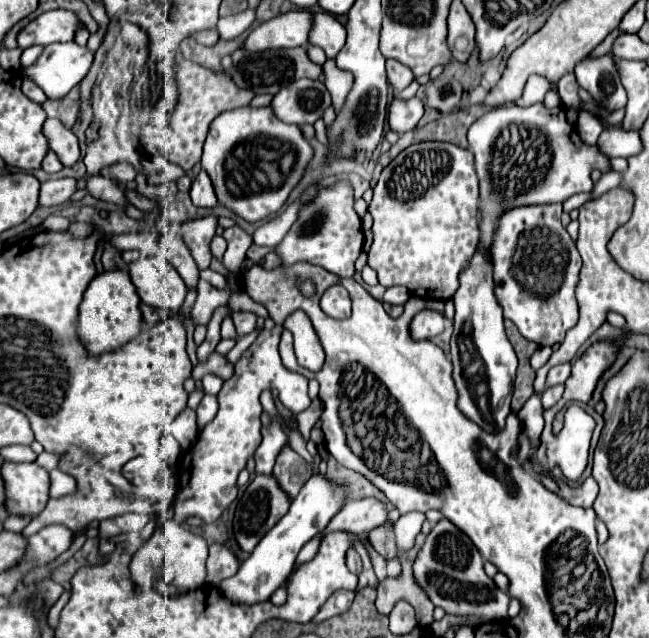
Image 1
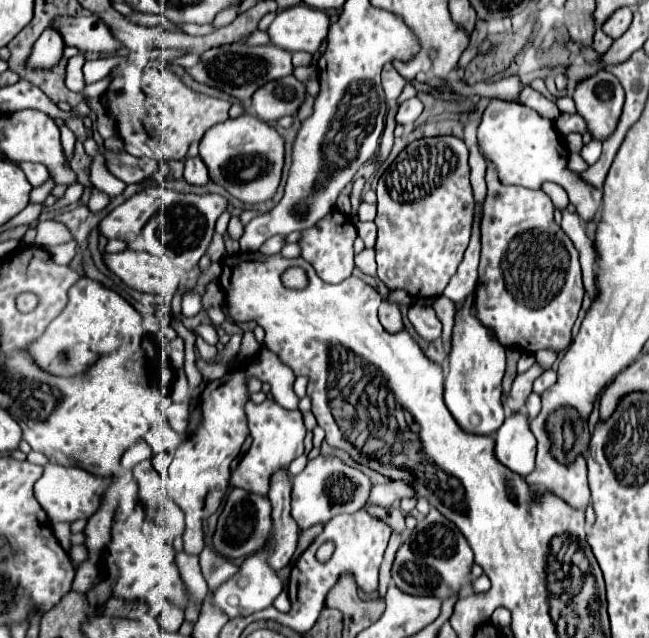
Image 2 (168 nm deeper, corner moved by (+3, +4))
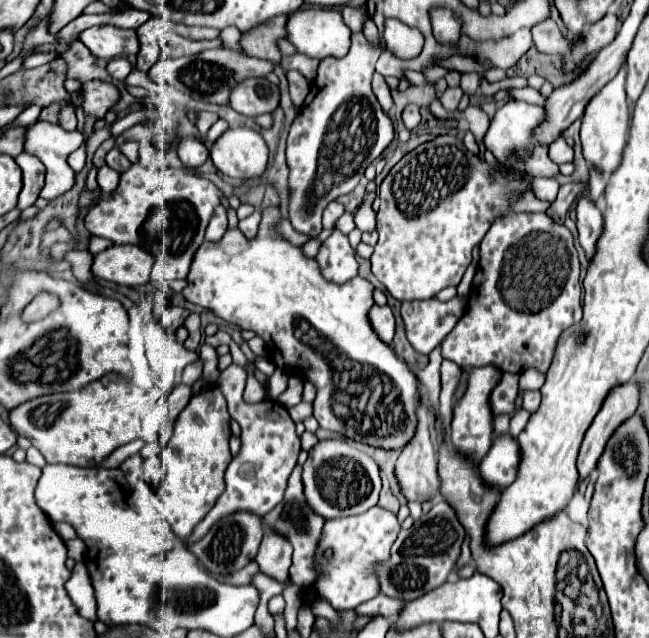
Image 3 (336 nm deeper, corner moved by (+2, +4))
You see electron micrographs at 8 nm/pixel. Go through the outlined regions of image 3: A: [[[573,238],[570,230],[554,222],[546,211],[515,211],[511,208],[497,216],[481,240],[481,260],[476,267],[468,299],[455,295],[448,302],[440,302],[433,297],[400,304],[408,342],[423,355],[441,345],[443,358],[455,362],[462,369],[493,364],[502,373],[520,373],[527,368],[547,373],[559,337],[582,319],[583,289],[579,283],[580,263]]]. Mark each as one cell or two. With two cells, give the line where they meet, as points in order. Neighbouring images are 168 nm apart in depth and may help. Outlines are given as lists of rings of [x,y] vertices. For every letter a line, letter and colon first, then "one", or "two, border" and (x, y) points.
A: two, border (467, 299), (462, 315), (439, 344)

